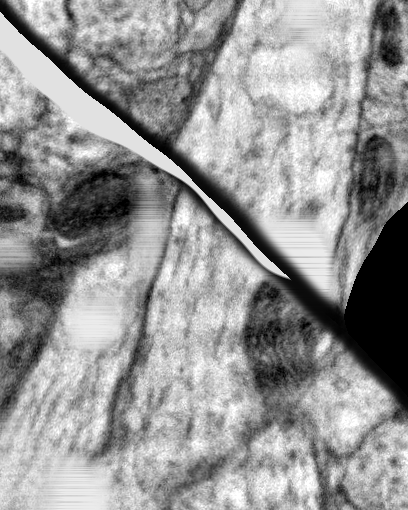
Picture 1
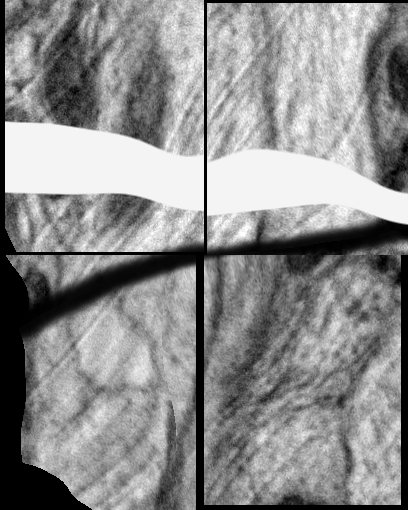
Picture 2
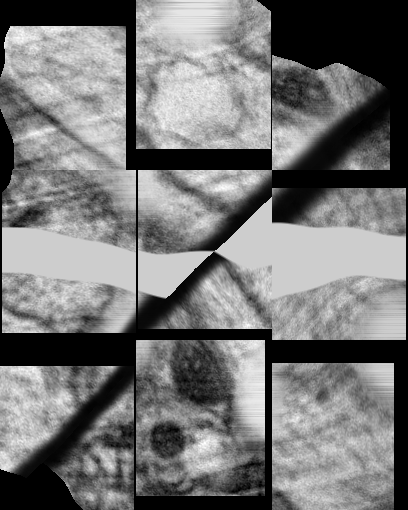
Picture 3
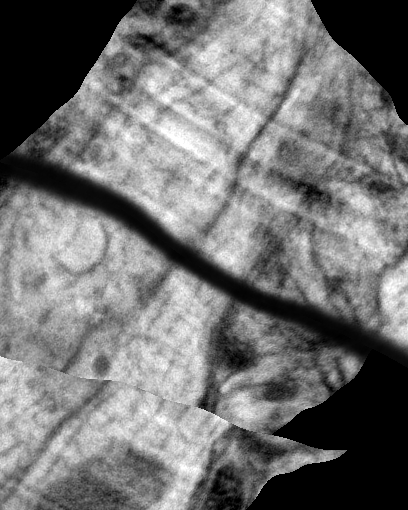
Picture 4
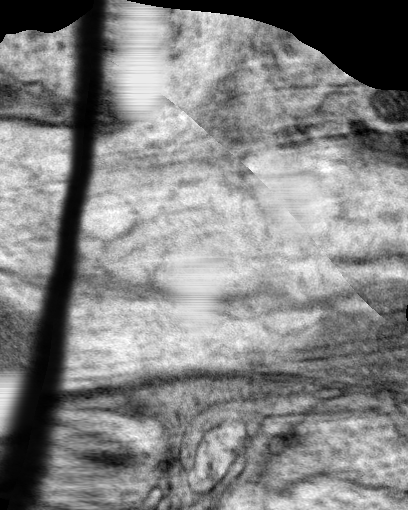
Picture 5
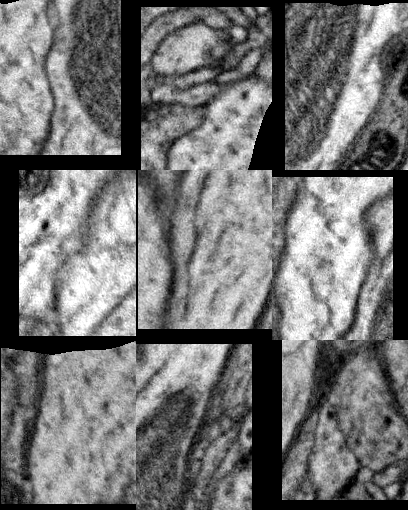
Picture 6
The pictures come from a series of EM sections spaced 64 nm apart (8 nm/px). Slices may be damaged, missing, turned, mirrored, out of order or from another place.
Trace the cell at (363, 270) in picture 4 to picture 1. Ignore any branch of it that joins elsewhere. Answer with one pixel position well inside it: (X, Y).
(135, 6)

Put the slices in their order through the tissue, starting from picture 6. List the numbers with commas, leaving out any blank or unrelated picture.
6, 5, 4, 3, 2, 1

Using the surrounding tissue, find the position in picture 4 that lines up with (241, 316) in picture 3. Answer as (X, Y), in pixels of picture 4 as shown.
(187, 280)

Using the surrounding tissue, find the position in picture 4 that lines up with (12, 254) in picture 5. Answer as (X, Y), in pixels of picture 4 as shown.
(56, 406)

